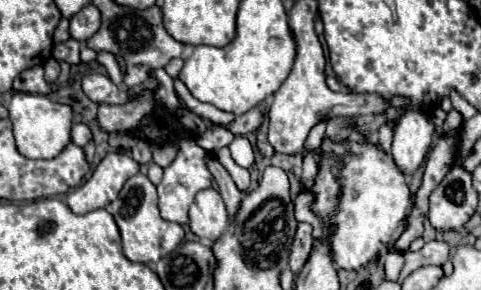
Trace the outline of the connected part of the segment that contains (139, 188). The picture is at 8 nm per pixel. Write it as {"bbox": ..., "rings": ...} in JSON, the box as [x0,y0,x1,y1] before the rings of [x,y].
{"bbox":[107,174,183,264],"rings":[[[143,174],[131,176],[125,182],[123,190],[119,192],[117,202],[109,204],[107,210],[111,212],[111,216],[119,226],[123,238],[123,254],[131,262],[139,262],[139,264],[159,262],[163,256],[171,254],[183,240],[183,228],[175,222],[167,222],[161,218],[157,208],[157,190]]]}

